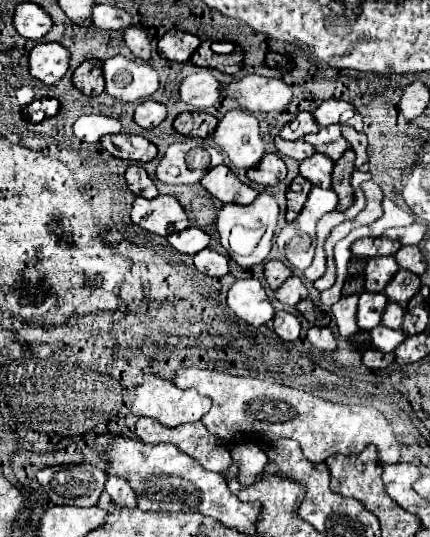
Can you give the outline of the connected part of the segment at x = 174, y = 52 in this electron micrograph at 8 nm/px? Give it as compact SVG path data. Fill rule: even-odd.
M166 32L158 40L158 54L172 62L188 62L200 40L188 32Z

